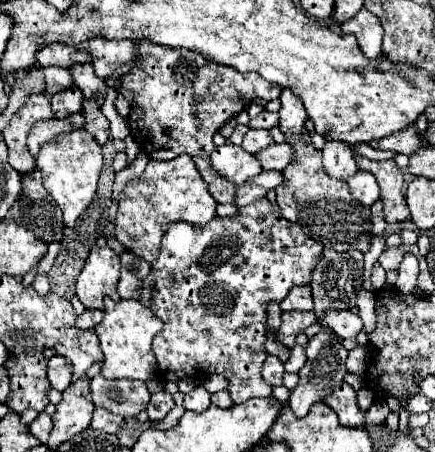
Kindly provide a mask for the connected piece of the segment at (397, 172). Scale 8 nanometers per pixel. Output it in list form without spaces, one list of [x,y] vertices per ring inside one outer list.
[[[355,155],[357,167],[375,175],[381,187],[381,201],[385,207],[387,223],[397,223],[409,219],[409,207],[403,197],[403,171],[393,159],[389,161],[371,161],[367,157]]]

